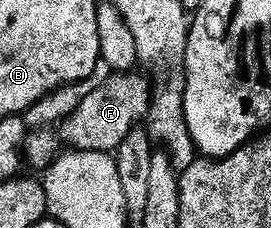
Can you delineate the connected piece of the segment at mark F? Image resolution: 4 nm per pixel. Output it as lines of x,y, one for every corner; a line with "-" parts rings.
113,72
105,83
82,100
81,105
64,119
60,127
66,147
108,154
116,152
127,140
127,132
138,129
148,119
149,105
153,102
151,82
141,72

